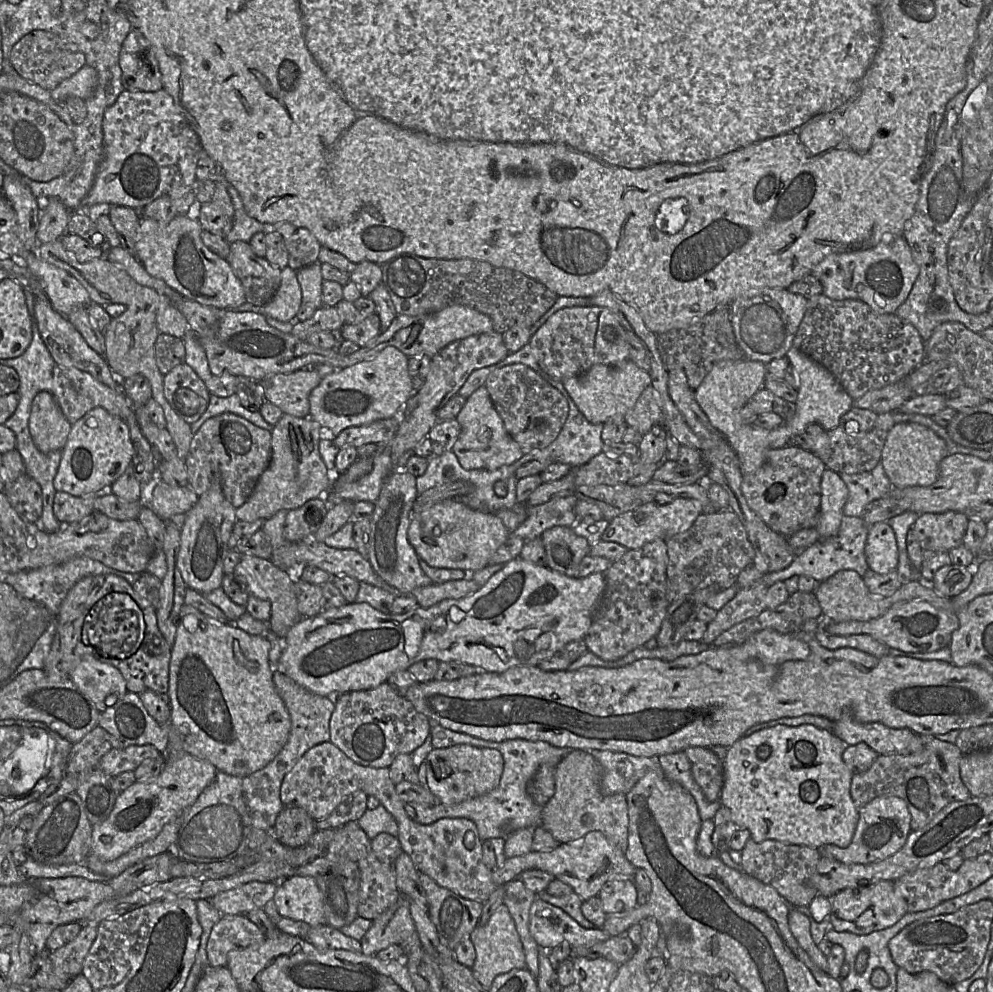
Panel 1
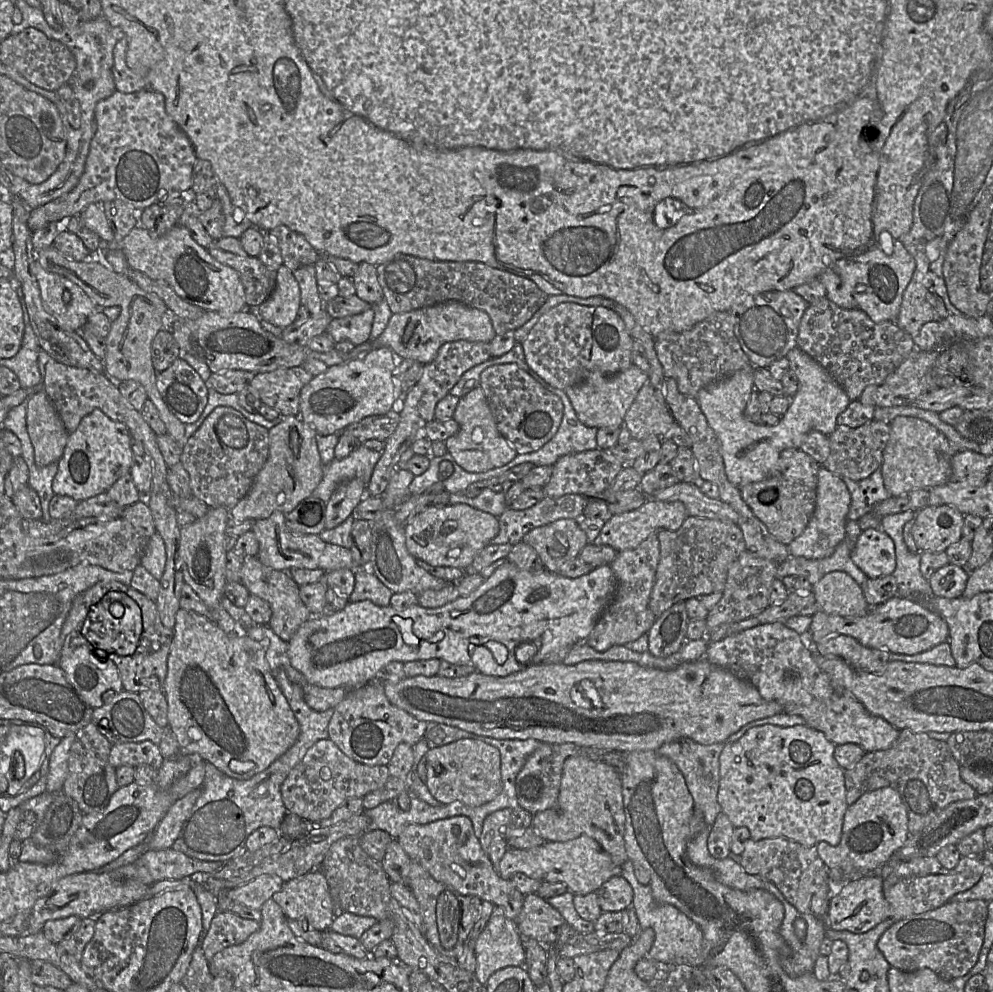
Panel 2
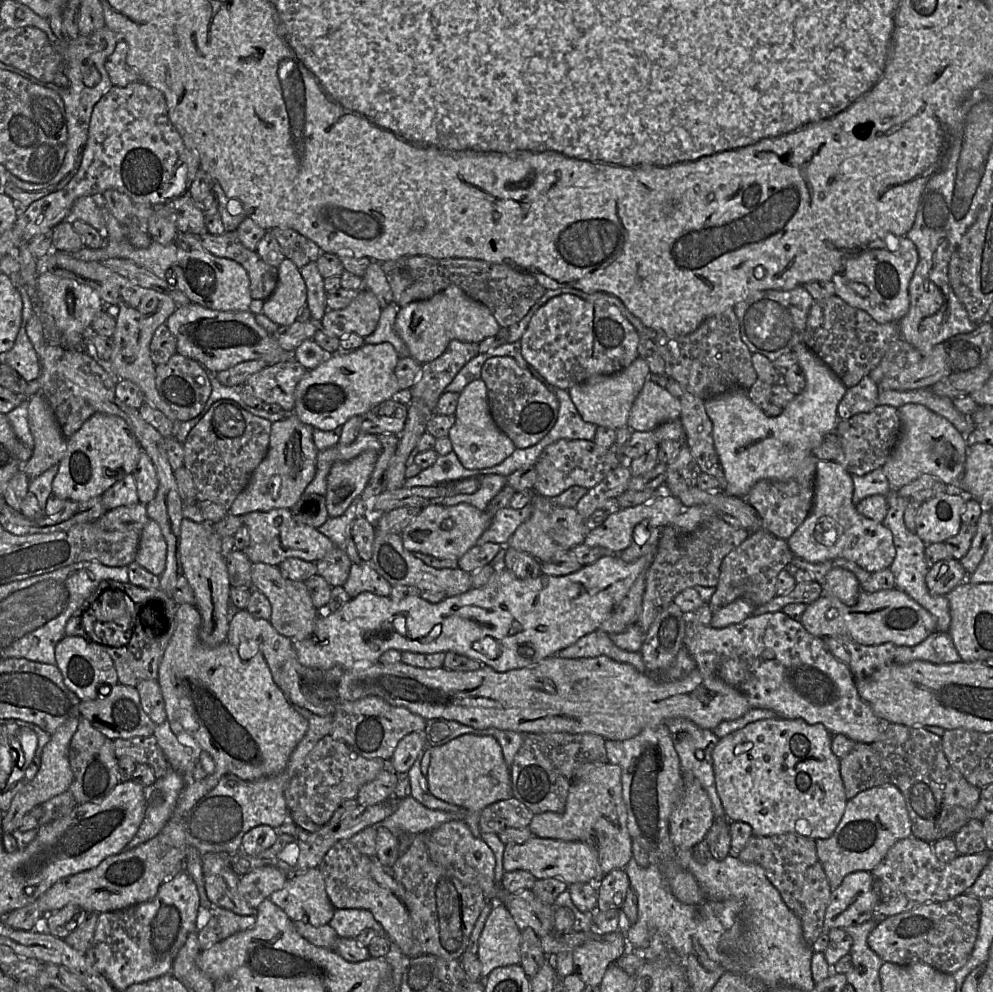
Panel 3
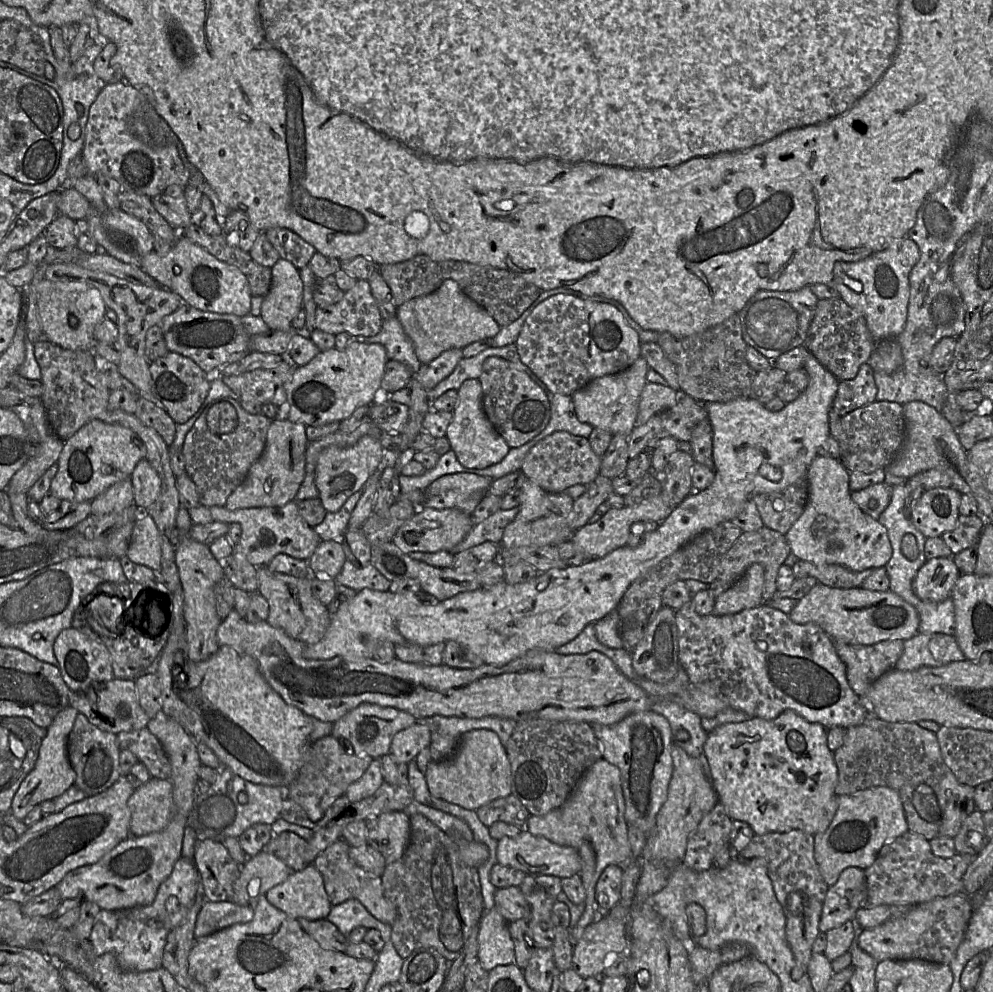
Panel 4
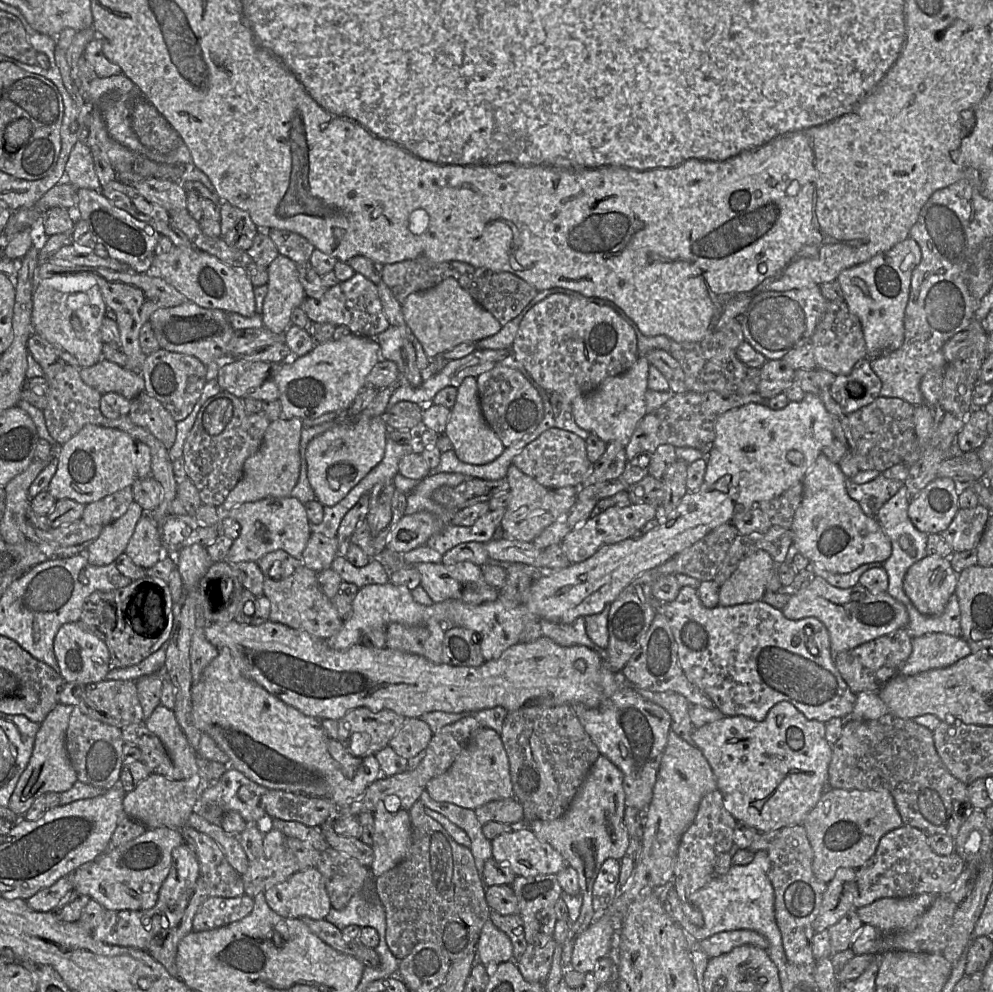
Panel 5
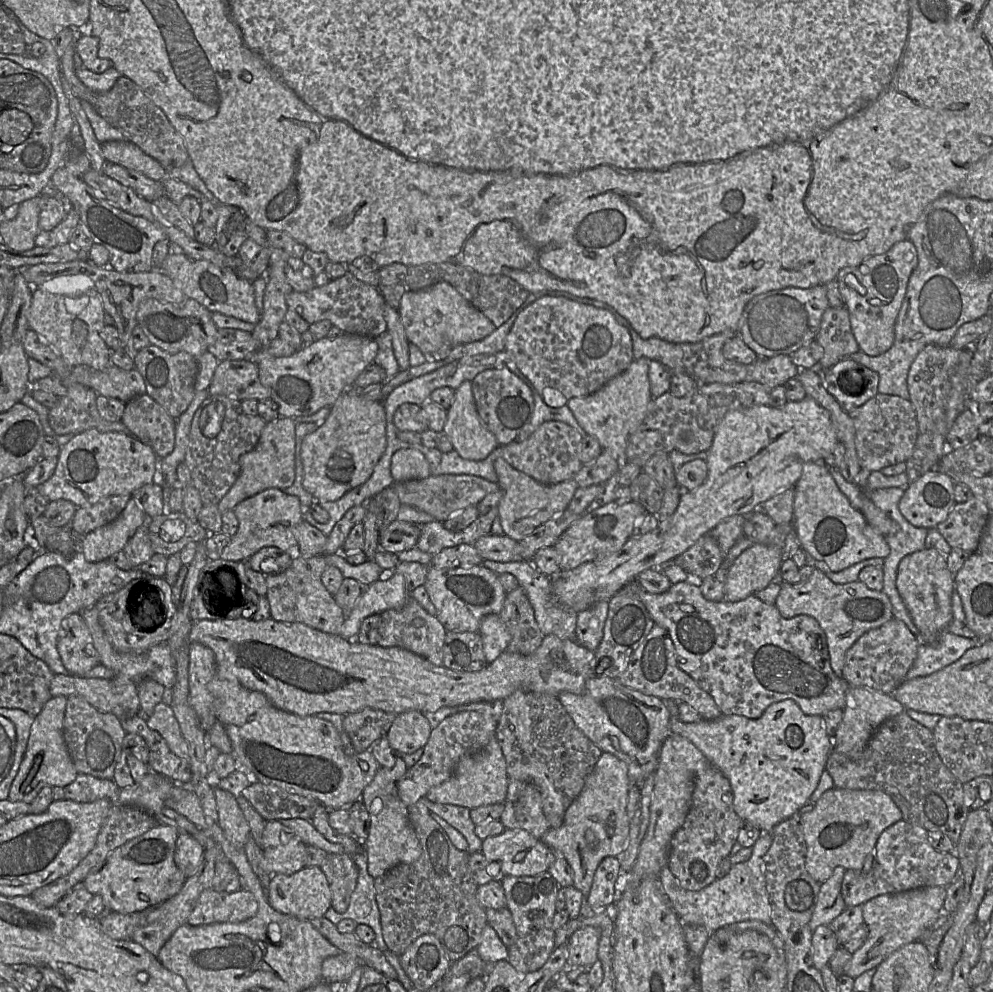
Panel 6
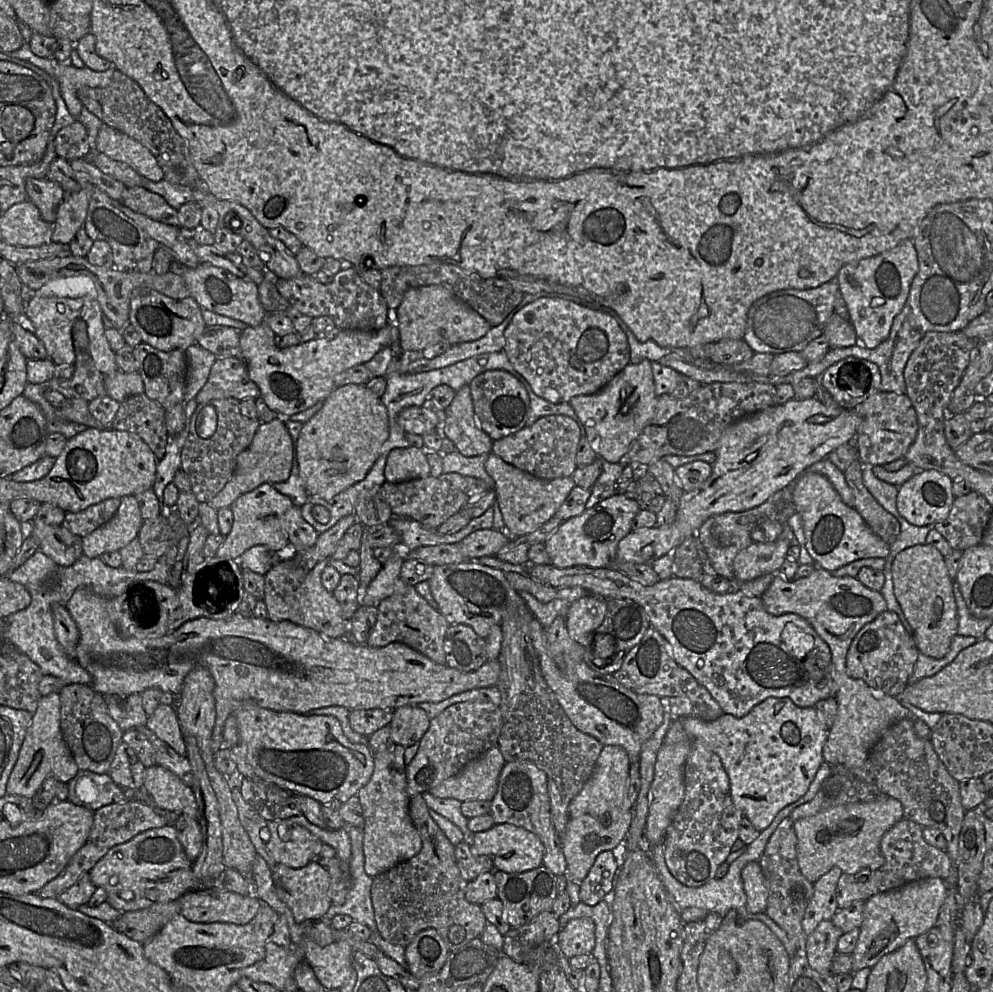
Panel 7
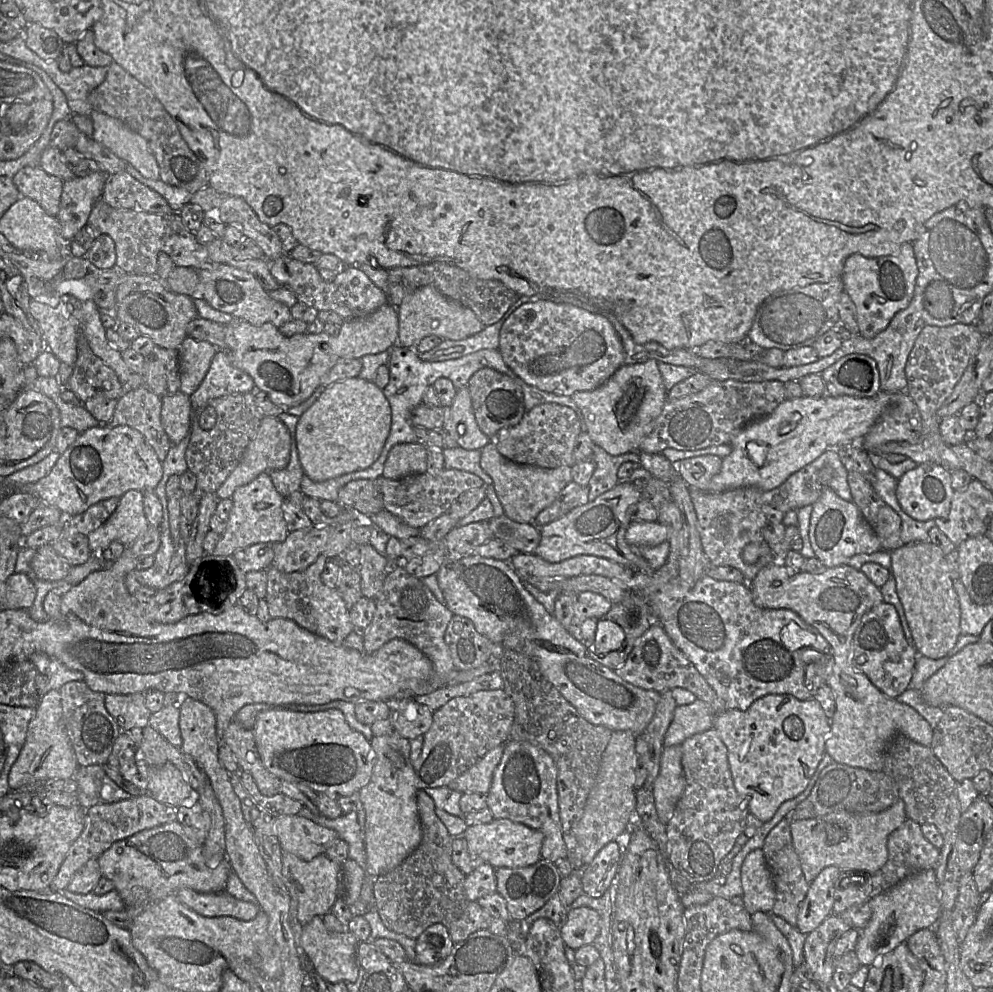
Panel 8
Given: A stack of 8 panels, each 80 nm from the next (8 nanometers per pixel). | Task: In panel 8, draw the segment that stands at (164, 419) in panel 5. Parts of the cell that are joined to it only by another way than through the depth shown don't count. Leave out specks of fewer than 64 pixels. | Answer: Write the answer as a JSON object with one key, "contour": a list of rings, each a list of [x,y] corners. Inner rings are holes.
{"contour":[[[142,386],[124,392],[118,399],[110,421],[102,425],[107,427],[124,425],[137,430],[162,462],[172,444],[161,423],[161,407],[161,398]]]}

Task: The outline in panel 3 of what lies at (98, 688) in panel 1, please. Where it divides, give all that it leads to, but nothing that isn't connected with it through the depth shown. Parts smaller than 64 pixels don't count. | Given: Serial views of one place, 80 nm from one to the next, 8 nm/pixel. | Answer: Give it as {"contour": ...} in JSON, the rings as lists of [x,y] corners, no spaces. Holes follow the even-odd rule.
{"contour":[[[64,636],[56,645],[55,647],[55,658],[56,658],[56,665],[59,668],[63,680],[65,682],[65,684],[79,697],[80,700],[94,700],[99,696],[99,691],[98,691],[98,687],[102,684],[108,684],[108,685],[115,685],[119,682],[118,680],[118,675],[117,675],[117,671],[113,662],[113,659],[111,658],[110,654],[105,650],[105,647],[110,647],[110,646],[106,646],[106,645],[99,645],[97,643],[94,643],[92,641],[89,641],[87,639],[85,639],[84,637],[81,636]]]}

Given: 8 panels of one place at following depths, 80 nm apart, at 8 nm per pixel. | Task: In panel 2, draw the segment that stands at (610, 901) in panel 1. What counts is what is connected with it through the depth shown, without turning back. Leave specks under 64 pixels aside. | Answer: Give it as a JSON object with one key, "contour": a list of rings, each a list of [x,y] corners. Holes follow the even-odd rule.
{"contour":[[[621,874],[604,882],[596,893],[603,912],[623,911],[633,903],[633,889]]]}

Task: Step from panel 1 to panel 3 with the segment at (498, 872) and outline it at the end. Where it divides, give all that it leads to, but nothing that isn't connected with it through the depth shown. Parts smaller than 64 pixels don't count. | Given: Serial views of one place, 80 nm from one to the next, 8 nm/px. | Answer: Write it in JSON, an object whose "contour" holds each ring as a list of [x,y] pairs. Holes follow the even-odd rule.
{"contour":[[[533,836],[523,844],[506,844],[502,862],[506,872],[526,870],[536,879],[558,878],[567,885],[573,883],[596,884],[605,875],[601,870],[595,849],[582,841],[564,841]]]}

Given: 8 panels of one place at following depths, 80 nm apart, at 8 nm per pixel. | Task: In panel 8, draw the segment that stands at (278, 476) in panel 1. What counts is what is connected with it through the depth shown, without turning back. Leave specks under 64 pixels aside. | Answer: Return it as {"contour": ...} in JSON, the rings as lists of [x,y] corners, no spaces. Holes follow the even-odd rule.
{"contour":[[[264,417],[259,422],[255,436],[244,450],[236,468],[215,492],[218,499],[231,498],[235,490],[250,483],[261,473],[284,469],[290,459],[290,435],[286,426],[279,418]]]}

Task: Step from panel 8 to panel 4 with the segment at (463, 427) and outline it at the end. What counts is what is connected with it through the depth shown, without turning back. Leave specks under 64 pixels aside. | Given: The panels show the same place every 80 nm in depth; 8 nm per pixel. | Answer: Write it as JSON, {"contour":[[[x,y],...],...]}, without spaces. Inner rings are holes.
{"contour":[[[479,379],[465,380],[458,391],[458,399],[452,413],[446,437],[458,461],[466,468],[482,469],[500,462],[510,447],[488,420],[482,403],[482,386]]]}

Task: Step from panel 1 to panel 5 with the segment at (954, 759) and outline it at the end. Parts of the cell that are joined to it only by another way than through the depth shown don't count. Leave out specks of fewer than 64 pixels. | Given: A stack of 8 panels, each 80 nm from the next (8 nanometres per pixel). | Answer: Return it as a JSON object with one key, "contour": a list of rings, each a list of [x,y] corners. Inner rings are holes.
{"contour":[[[891,714],[870,720],[845,720],[842,734],[832,745],[828,767],[828,785],[832,789],[885,789],[893,797],[904,825],[917,828],[927,836],[943,834],[955,839],[959,829],[974,810],[967,793],[967,785],[955,778],[938,755],[933,733],[928,728]]]}

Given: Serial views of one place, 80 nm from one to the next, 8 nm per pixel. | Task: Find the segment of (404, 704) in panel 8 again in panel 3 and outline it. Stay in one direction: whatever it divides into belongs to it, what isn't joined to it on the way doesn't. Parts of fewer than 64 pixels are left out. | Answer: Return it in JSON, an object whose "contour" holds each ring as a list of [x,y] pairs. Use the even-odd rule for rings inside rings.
{"contour":[[[425,731],[407,734],[397,743],[390,761],[387,761],[388,768],[397,774],[407,773],[419,752],[425,747],[427,747]]]}

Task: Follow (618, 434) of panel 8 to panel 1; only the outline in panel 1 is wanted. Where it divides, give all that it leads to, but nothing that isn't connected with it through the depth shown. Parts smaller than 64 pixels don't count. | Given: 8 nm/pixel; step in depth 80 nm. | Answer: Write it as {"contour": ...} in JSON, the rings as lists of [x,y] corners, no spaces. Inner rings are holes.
{"contour":[[[631,359],[615,365],[595,364],[587,371],[562,380],[579,411],[592,424],[622,421],[643,390],[651,384],[650,373]]]}

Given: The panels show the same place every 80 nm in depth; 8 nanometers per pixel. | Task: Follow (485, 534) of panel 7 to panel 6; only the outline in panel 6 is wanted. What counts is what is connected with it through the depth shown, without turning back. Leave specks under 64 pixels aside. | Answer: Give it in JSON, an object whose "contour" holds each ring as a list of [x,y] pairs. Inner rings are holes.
{"contour":[[[505,534],[483,536],[473,546],[483,560],[496,562],[525,561],[522,558],[522,547],[519,542]]]}

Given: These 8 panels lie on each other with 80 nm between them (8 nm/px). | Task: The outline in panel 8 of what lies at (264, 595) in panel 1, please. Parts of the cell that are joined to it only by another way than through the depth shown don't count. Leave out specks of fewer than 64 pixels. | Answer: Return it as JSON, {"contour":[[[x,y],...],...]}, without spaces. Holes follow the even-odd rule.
{"contour":[[[320,555],[308,568],[299,572],[283,573],[269,567],[267,573],[267,602],[271,618],[293,620],[302,628],[336,644],[343,644],[353,631],[349,610],[336,588],[330,588],[321,581],[321,573],[328,559]]]}

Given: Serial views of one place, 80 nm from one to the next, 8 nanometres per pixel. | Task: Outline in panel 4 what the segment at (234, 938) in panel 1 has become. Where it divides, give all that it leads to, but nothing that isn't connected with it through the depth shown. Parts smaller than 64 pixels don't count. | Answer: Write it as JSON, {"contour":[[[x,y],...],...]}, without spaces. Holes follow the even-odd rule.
{"contour":[[[205,901],[197,915],[195,938],[197,940],[229,926],[250,922],[254,914],[255,907],[250,905],[241,906],[227,901]]]}

